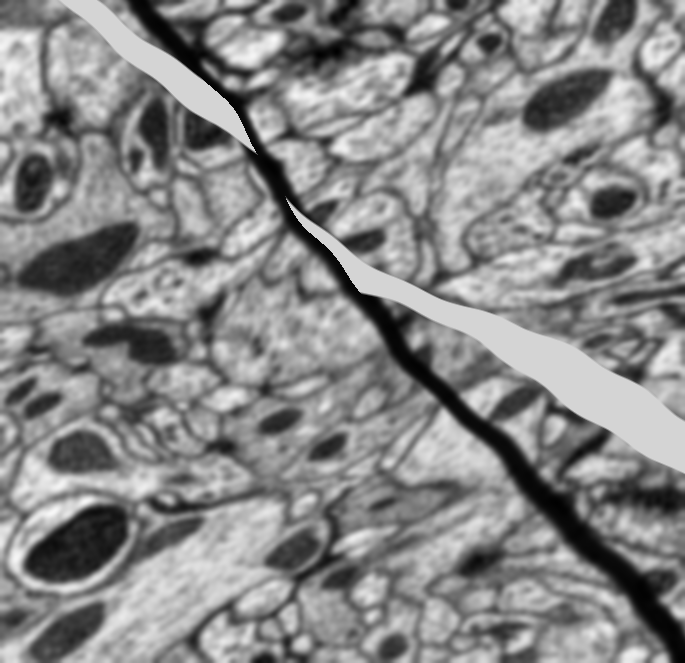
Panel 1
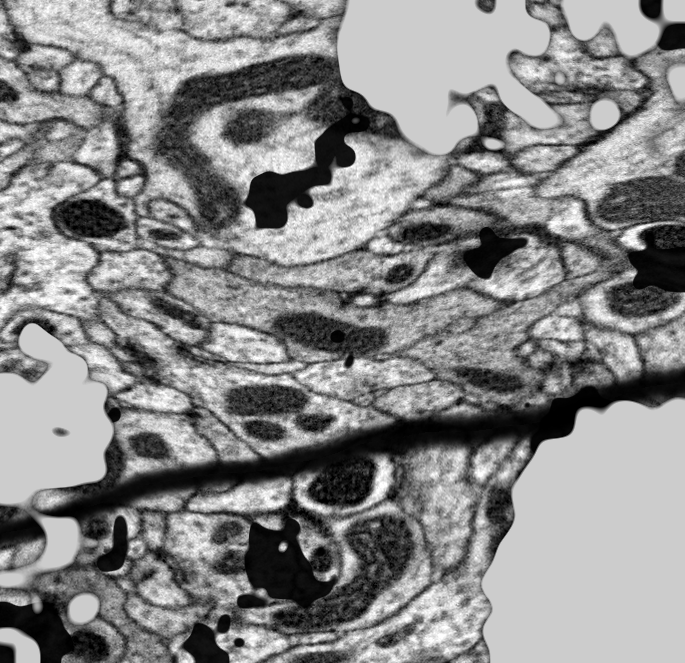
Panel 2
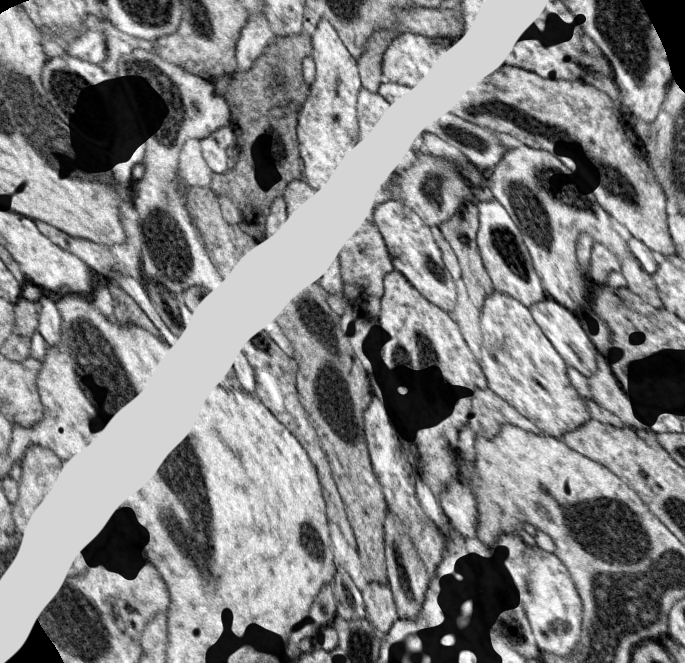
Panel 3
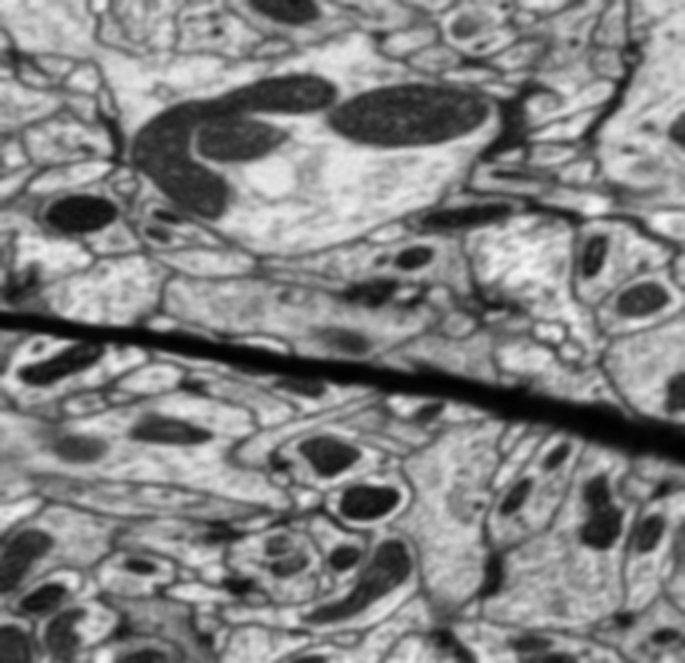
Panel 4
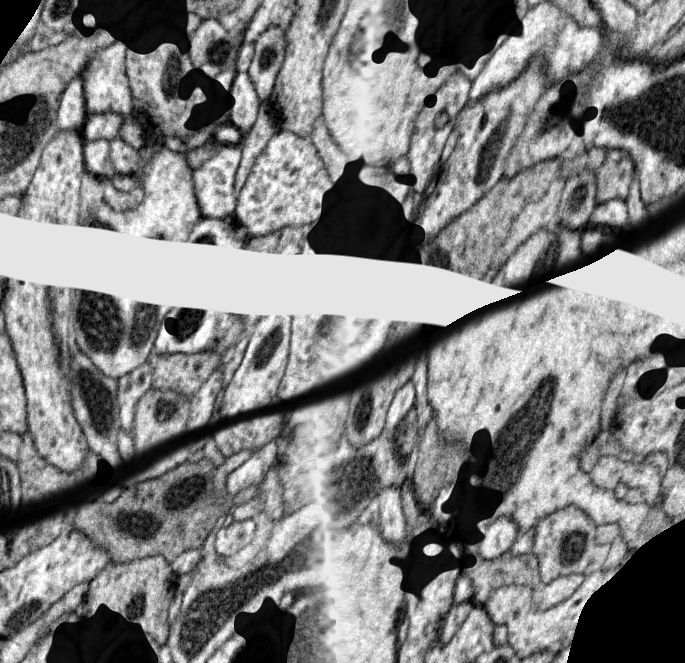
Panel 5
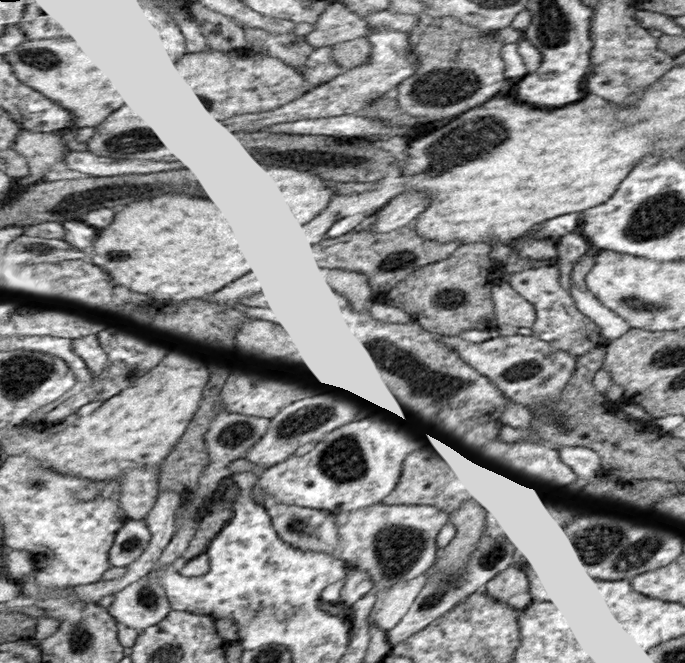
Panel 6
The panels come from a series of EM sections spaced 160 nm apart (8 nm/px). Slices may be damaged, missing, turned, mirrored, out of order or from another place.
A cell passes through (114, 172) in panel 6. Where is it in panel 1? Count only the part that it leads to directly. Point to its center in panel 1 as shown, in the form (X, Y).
(585, 468)

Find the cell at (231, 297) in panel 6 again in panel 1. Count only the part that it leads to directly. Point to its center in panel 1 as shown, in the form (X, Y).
(391, 457)

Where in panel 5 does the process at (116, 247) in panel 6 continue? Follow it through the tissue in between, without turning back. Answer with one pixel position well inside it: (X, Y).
(528, 322)

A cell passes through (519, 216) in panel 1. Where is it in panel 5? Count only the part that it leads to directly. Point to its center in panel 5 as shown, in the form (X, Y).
(433, 126)

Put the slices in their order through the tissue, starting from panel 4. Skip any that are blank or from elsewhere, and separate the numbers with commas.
4, 2, 3, 5, 1, 6

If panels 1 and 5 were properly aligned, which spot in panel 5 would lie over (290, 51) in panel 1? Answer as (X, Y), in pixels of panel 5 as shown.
(140, 151)

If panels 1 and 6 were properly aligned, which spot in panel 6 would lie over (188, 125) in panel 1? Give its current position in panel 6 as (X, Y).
(423, 563)

